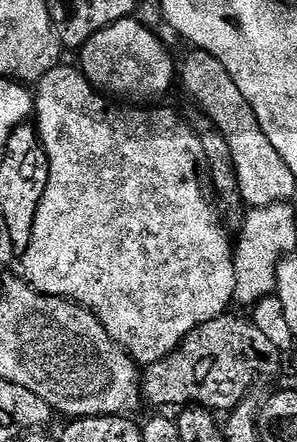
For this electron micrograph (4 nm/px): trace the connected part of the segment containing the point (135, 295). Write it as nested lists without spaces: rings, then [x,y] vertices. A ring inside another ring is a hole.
[[[63,66],[54,67],[38,81],[34,88],[34,127],[39,132],[40,141],[46,150],[46,158],[48,159],[48,185],[46,186],[46,194],[42,194],[42,202],[38,206],[38,214],[34,218],[34,238],[30,242],[30,246],[22,254],[22,260],[24,260],[24,273],[22,273],[22,276],[27,283],[39,290],[43,296],[61,296],[67,300],[75,300],[83,308],[90,309],[100,319],[102,326],[106,326],[106,330],[110,334],[112,341],[127,350],[129,356],[140,366],[147,366],[158,362],[162,358],[166,358],[198,326],[202,326],[214,318],[225,315],[231,309],[228,307],[233,307],[234,286],[236,285],[233,241],[230,239],[230,236],[228,240],[228,232],[224,229],[224,224],[220,221],[220,216],[216,213],[215,206],[208,201],[208,196],[204,193],[204,184],[200,181],[200,172],[196,169],[199,164],[201,167],[202,157],[204,155],[204,151],[200,145],[200,137],[195,131],[192,133],[191,126],[174,109],[156,107],[160,106],[121,106],[119,103],[113,102],[109,97],[97,92],[91,82],[84,77],[79,67],[76,66],[72,66],[72,68],[63,68]]]

